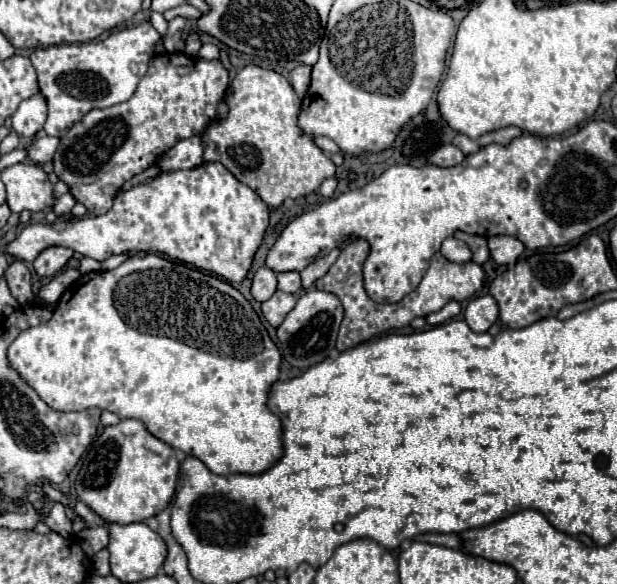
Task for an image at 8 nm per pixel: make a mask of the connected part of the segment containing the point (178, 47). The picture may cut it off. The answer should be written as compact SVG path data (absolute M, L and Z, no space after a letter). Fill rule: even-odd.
M177 17L177 19L169 21L167 35L163 37L163 47L167 49L167 53L183 53L185 51L183 29L185 29L185 19Z

